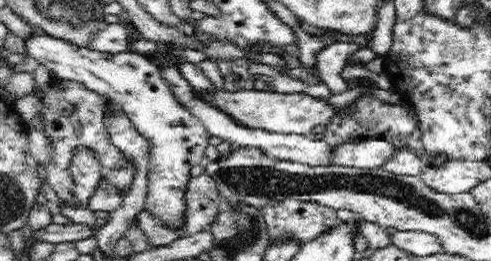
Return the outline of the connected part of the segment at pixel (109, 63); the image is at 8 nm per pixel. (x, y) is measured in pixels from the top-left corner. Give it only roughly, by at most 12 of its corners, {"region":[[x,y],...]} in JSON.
{"region":[[48,35],[28,55],[151,145],[144,211],[184,229],[211,137],[154,59]]}

